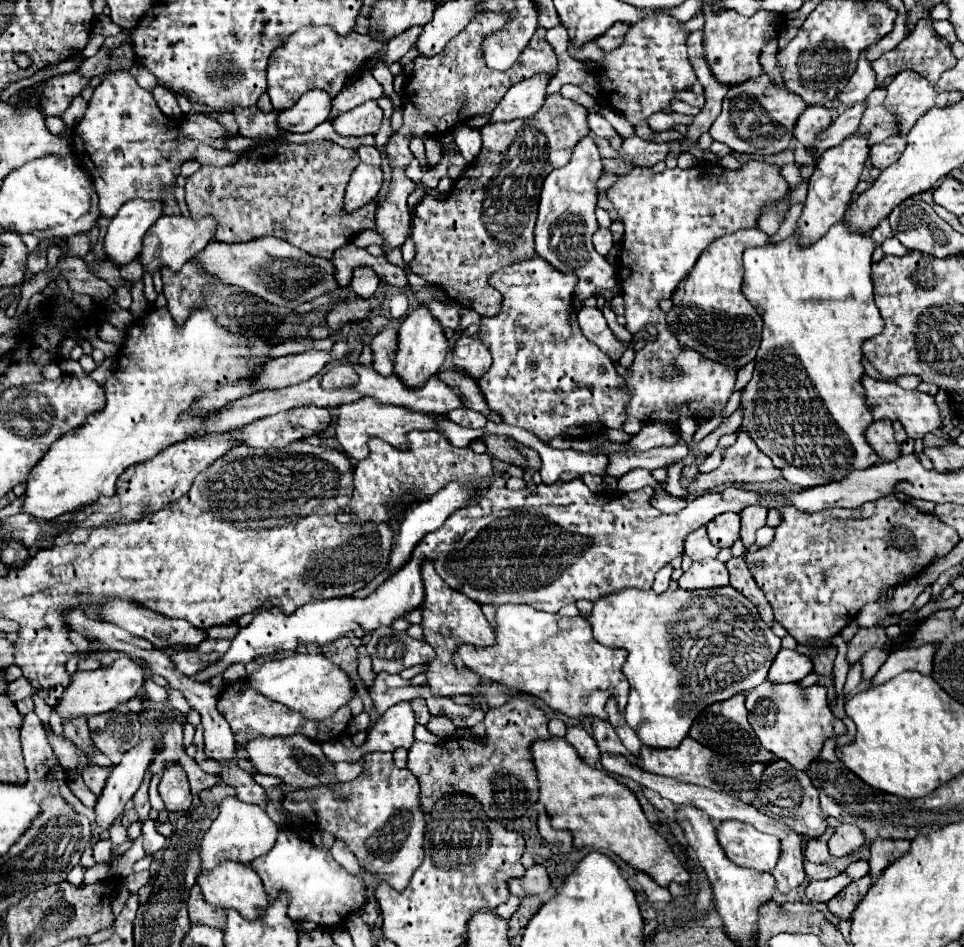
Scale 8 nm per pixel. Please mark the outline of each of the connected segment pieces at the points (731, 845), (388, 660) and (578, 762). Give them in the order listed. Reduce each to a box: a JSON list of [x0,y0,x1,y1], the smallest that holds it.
[[717,822,781,872],[365,628,435,674],[529,736,689,886]]

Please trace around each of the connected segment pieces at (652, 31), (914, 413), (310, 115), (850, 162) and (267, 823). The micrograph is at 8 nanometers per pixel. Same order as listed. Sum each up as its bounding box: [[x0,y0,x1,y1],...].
[[599,12,697,126],[861,374,941,440],[279,88,331,132],[797,132,869,244],[201,796,277,870]]

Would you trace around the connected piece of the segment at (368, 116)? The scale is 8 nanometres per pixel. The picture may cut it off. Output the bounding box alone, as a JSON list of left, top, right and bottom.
[331,100,383,138]

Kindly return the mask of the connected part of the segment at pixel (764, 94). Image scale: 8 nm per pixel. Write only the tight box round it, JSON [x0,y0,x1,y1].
[709,72,809,154]

